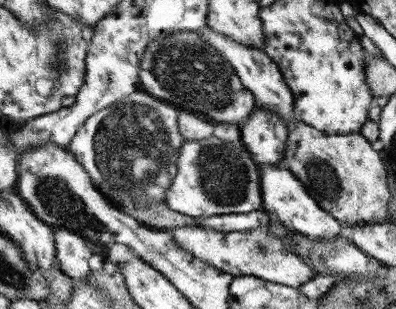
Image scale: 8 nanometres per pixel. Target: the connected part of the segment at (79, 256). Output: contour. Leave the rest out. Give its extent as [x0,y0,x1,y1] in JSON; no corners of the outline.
[56,229,95,279]

